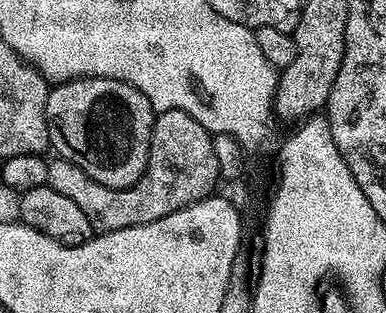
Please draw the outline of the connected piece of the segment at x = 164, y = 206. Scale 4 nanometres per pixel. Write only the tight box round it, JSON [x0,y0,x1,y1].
[47,111,221,232]

